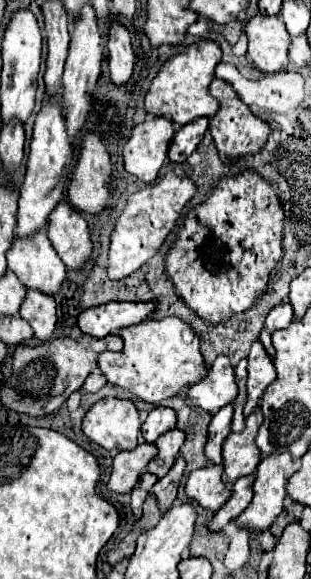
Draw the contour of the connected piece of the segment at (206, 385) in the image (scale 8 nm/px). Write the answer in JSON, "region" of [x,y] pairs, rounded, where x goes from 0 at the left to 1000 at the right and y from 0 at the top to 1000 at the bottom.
{"region":[[[704,613],[672,637],[672,648],[633,661],[627,668],[608,668],[601,675],[601,696],[646,703],[672,713],[698,713],[730,696],[756,693],[756,717],[749,717],[749,744],[788,741],[788,620],[775,620],[749,641],[749,630],[736,630],[736,617]]]}

